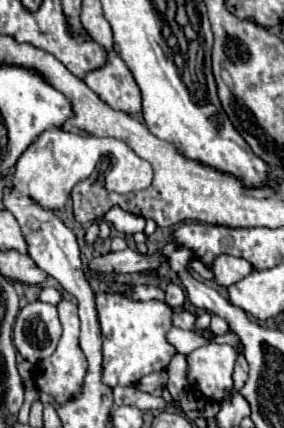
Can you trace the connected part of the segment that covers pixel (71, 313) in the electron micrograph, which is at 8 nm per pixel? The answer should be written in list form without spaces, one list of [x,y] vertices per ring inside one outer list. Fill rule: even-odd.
[[[62,300],[58,304],[58,314],[60,314],[60,322],[64,328],[60,344],[52,356],[48,356],[36,364],[34,382],[36,382],[36,388],[40,388],[42,392],[52,396],[56,403],[64,404],[72,398],[72,394],[80,392],[80,386],[84,384],[84,374],[88,370],[88,360],[84,358],[84,352],[80,350],[80,344],[78,344],[78,334],[80,334],[78,306],[70,300]]]

